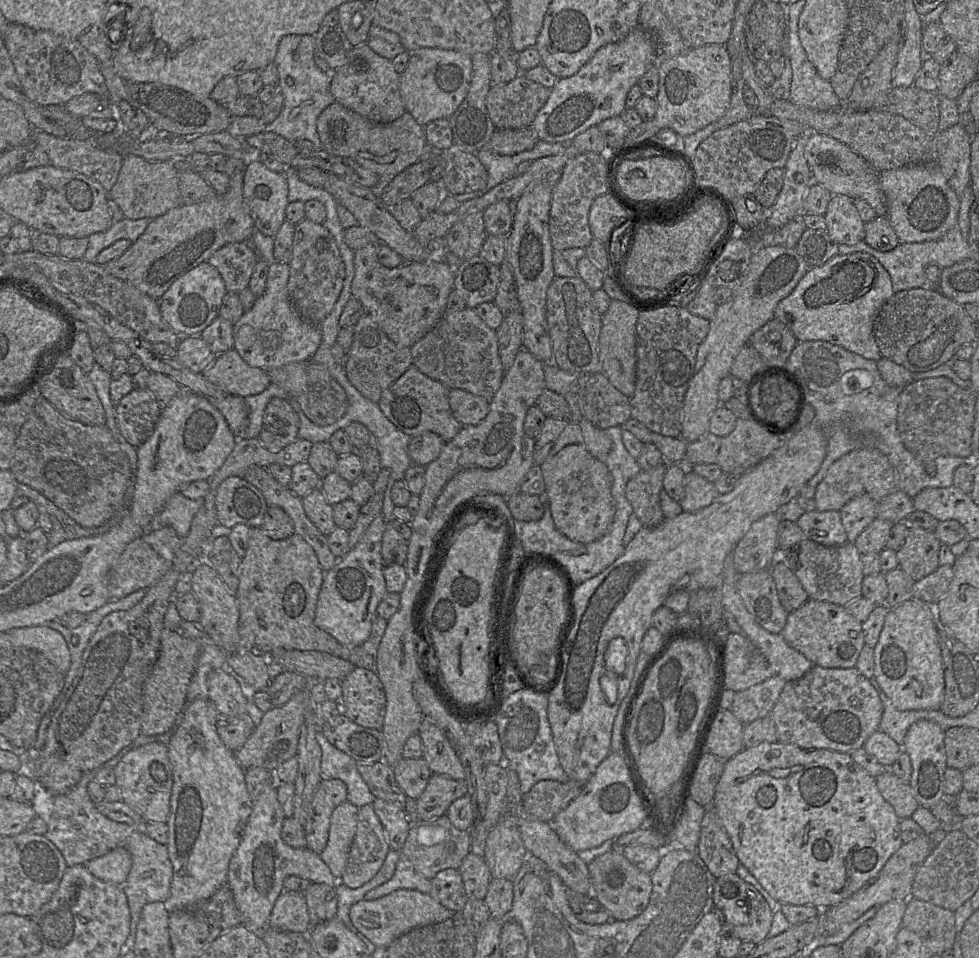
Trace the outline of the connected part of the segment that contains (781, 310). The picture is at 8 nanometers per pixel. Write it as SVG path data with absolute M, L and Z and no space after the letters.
M865 252L836 255L804 275L792 293L781 300L774 318L784 323L798 342L826 341L866 359L882 358L873 326L883 304L894 295L888 271Z

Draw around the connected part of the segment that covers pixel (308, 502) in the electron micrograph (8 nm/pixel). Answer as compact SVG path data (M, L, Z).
M317 487L302 497L304 511L319 531L328 536L336 527L333 506L328 503L322 490Z

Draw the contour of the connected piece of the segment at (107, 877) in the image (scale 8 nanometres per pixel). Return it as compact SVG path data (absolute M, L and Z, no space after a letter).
M117 847L84 865L96 878L108 883L122 885L129 875L132 857L127 849Z

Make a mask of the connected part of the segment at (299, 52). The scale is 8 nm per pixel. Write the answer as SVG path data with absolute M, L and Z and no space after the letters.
M289 34L281 38L274 58L279 73L278 89L283 95L283 107L278 117L269 124L252 116L232 116L225 131L233 137L245 139L260 132L274 132L290 142L300 139L311 141L316 149L323 149L316 122L320 113L335 99L330 91L332 74L319 69L314 61L316 43L314 35Z

